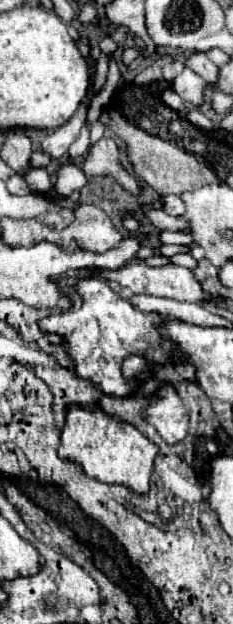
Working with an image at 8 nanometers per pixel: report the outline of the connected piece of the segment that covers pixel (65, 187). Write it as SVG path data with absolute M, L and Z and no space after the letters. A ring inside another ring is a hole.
M68 163L68 165L62 165L60 171L58 171L58 177L56 177L56 191L64 197L68 197L70 193L74 191L80 191L84 185L88 183L88 177L86 173L82 171L82 167L74 165L74 163Z

